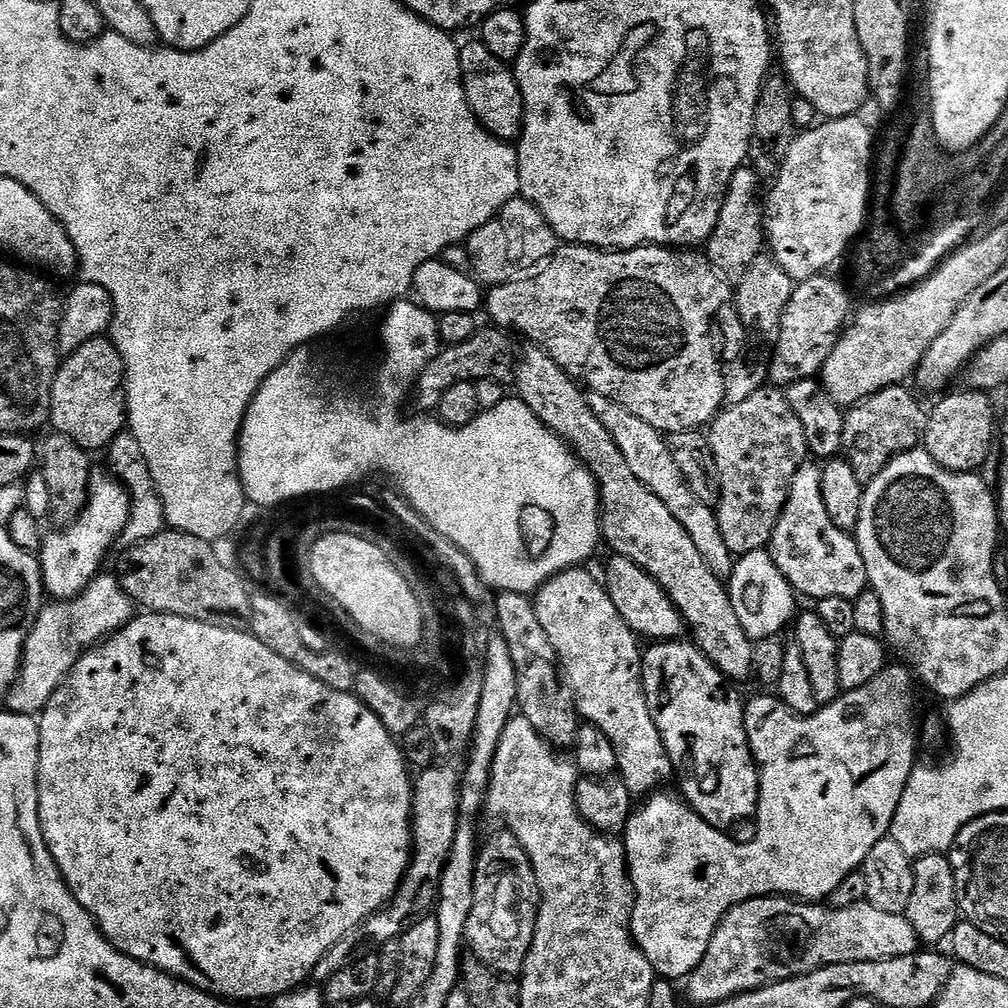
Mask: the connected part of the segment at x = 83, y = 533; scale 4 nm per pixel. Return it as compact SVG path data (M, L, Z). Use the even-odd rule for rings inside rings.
M93 471L88 487L88 501L79 516L61 532L43 537L38 553L44 591L56 600L73 600L101 571L100 563L108 556L112 543L119 541L131 516L131 498L127 488L111 471Z

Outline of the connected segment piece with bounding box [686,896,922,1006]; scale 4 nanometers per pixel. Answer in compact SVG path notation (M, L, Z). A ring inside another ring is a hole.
M756 896L753 900L735 904L720 919L720 925L710 938L710 946L706 946L706 954L702 954L702 962L698 962L692 975L687 977L688 996L696 1004L714 1006L743 992L758 990L768 984L780 984L822 966L846 962L878 962L914 954L921 951L921 948L920 936L914 926L910 926L907 915L886 914L886 910L878 910L878 906L867 902L833 908L824 902L805 902L790 896Z

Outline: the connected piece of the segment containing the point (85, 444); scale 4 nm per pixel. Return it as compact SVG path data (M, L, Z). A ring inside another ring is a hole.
M111 339L91 340L63 357L50 394L50 424L59 435L70 438L82 449L104 450L125 431L127 415L124 363Z

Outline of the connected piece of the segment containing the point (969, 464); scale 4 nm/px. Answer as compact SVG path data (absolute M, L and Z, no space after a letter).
M963 390L964 392L956 392L953 396L945 395L943 398L945 400L940 400L936 404L936 409L933 407L931 409L930 415L928 417L928 425L926 426L926 434L924 435L924 443L922 445L925 452L930 454L930 458L934 458L934 462L938 462L938 466L942 466L946 470L951 472L971 472L975 473L980 470L980 467L988 460L988 455L992 452L992 435L996 432L996 408L992 405L993 397L986 392L977 392L975 390Z

